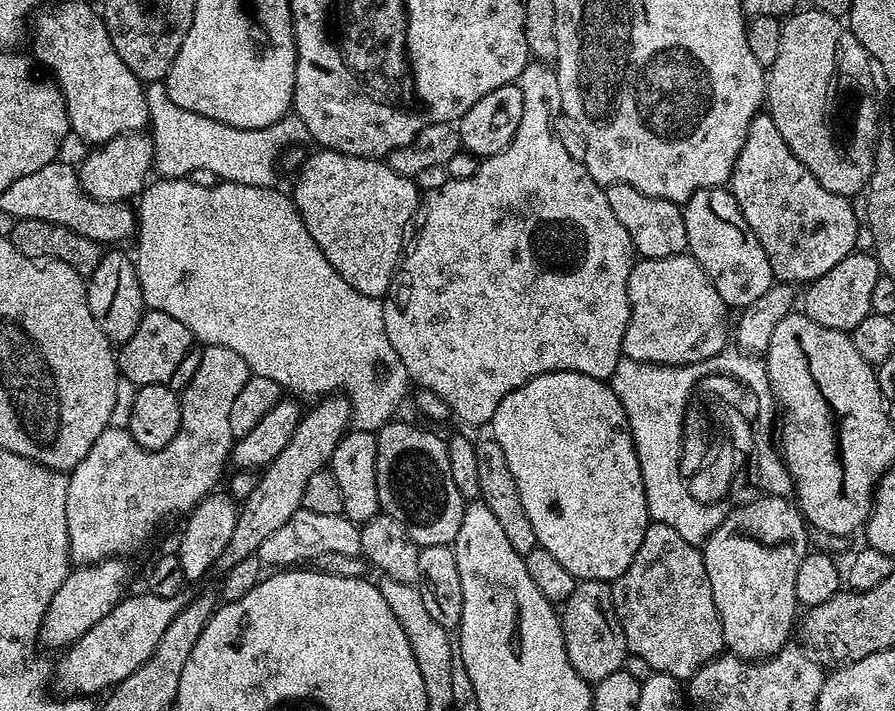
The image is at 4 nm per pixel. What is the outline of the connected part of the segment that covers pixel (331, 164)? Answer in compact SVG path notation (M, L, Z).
M320 148L307 160L308 157L299 165L296 189L291 189L290 195L296 202L296 209L306 230L310 230L310 238L318 242L318 250L326 254L326 262L330 262L330 266L334 266L334 270L338 270L338 274L342 274L342 278L354 286L354 290L364 296L387 296L392 276L406 248L404 231L422 204L421 189L416 187L413 177L398 174L380 158L358 158Z

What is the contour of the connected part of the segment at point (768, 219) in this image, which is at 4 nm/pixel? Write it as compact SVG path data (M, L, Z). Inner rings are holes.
M767 114L755 116L750 122L746 142L738 154L736 165L732 167L730 191L746 222L750 222L750 230L754 230L762 242L762 250L766 250L773 277L777 281L807 286L822 278L826 270L834 270L842 258L857 251L856 239L862 231L862 220L855 216L853 201L847 196L830 194L830 190L821 186L818 178L814 178L814 174L810 174L810 170L794 158L790 146L786 146L786 138L778 134L778 126L774 126L771 116Z

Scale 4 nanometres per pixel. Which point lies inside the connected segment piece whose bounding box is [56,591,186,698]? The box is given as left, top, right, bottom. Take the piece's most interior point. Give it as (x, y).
(111, 650)

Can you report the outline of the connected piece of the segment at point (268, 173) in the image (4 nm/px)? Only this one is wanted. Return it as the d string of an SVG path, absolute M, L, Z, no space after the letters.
M149 81L145 87L150 135L153 146L153 167L165 179L183 179L194 169L209 169L225 183L271 188L277 185L276 166L286 149L309 143L306 124L294 112L268 127L238 128L214 122L205 115L194 114L175 105L166 94L163 81Z

